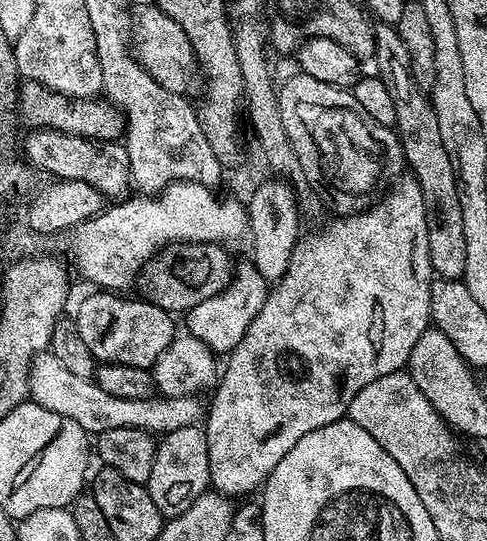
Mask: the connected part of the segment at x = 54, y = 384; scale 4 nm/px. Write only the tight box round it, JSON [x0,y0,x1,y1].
[29,351,204,435]

